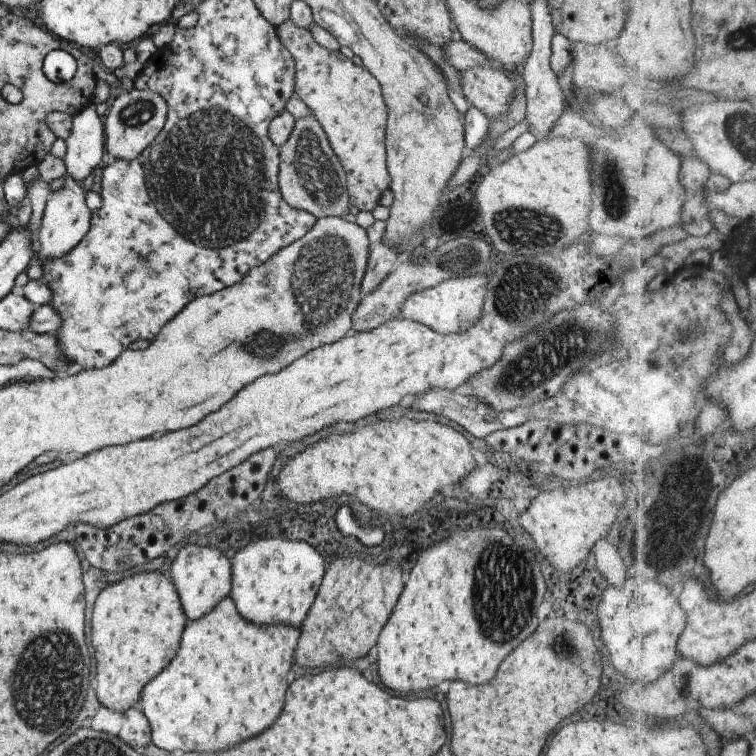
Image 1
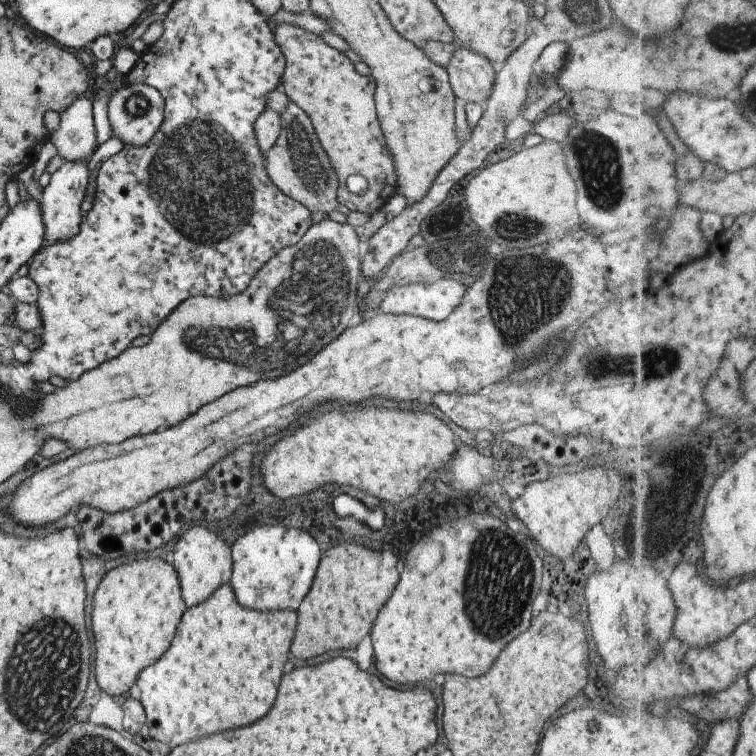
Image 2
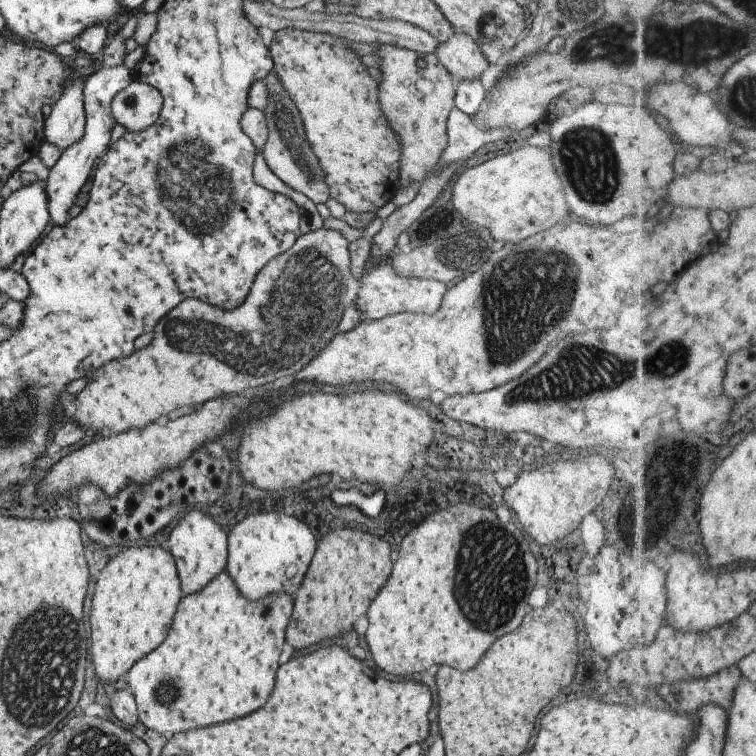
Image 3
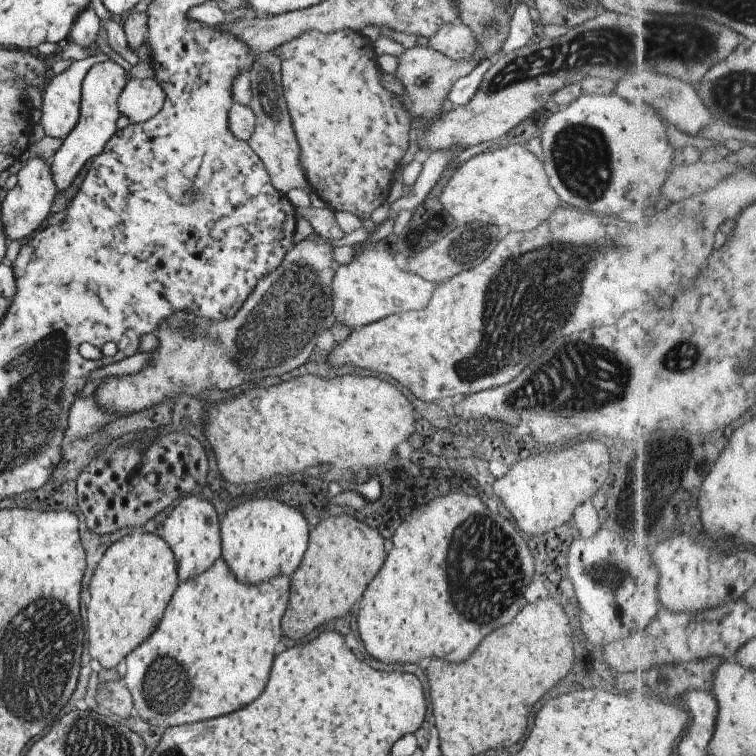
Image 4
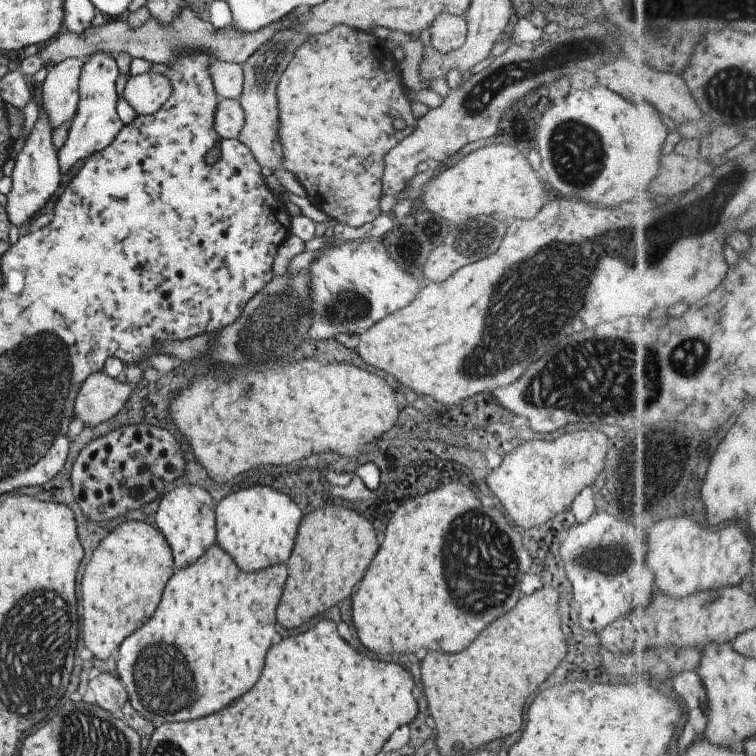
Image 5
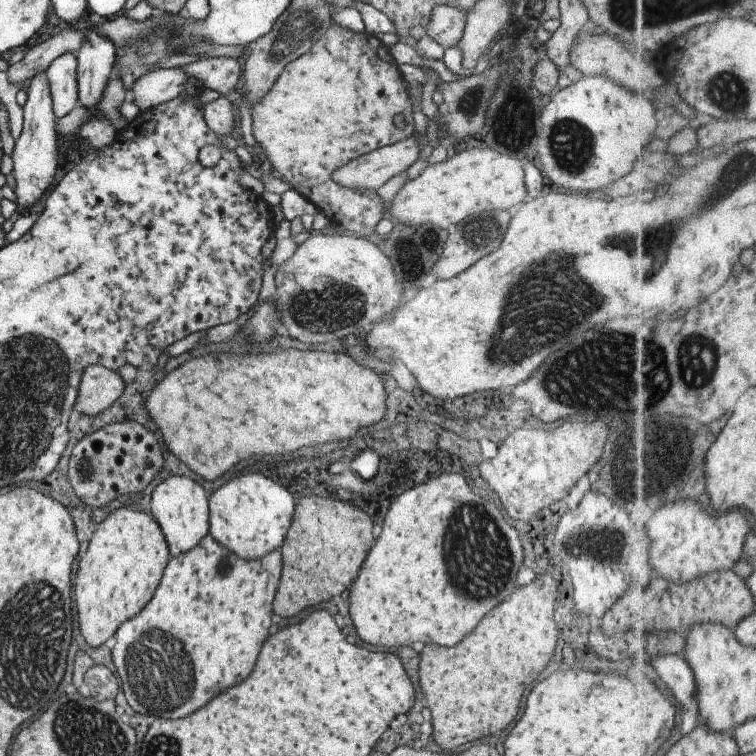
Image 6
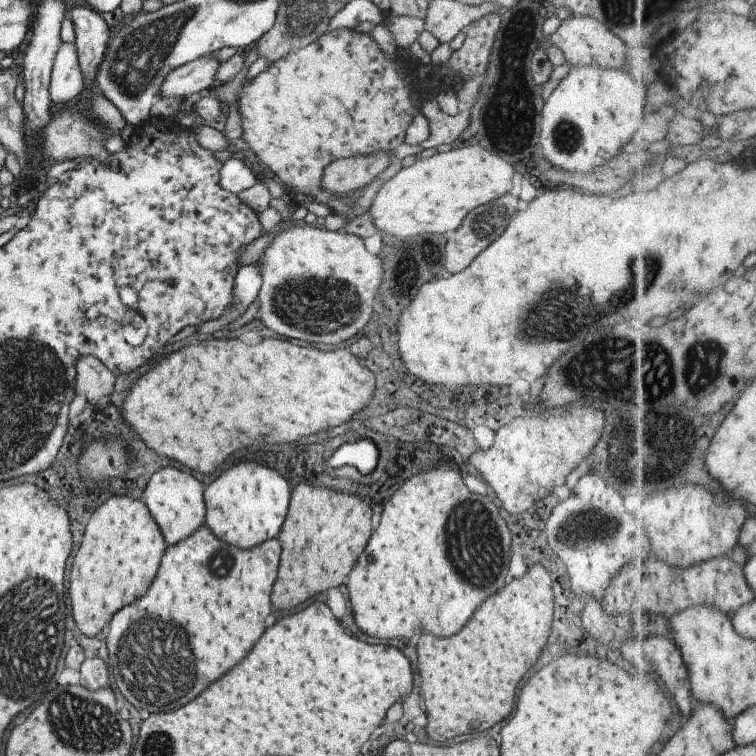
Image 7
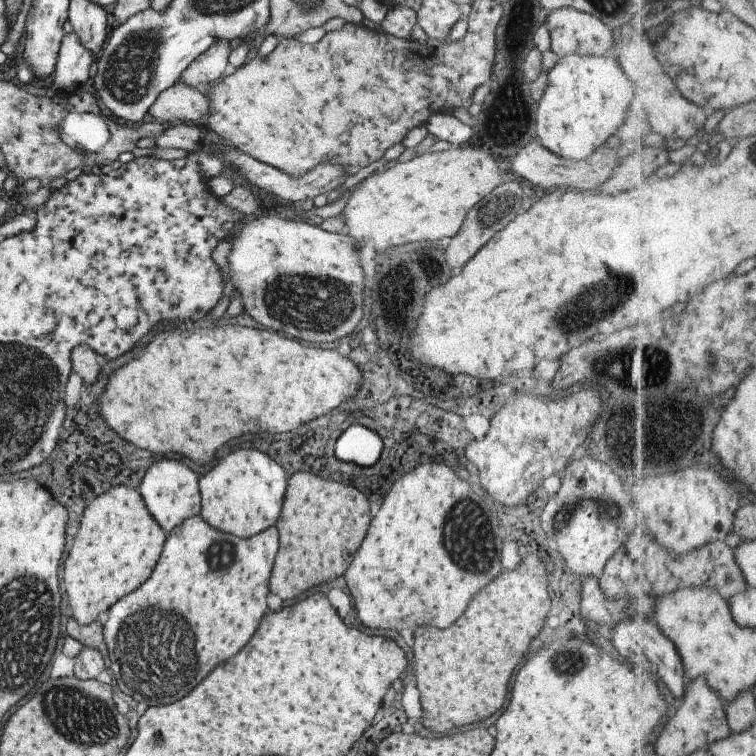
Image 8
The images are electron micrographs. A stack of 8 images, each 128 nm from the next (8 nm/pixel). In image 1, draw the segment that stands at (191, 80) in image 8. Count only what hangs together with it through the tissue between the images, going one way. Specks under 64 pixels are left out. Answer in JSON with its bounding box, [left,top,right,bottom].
[103,86,168,161]

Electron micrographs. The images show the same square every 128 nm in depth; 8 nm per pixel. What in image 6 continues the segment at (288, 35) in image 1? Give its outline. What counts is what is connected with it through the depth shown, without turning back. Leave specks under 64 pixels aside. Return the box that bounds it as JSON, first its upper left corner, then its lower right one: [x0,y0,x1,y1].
[252,22,413,239]

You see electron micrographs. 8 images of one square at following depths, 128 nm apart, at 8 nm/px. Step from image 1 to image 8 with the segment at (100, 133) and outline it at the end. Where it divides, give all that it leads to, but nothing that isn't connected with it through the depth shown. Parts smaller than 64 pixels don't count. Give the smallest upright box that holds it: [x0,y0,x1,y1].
[50,32,94,94]

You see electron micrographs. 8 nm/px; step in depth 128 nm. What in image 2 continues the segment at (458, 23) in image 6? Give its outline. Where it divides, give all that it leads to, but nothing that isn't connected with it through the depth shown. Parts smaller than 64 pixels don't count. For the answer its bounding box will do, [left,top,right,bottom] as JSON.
[446,45,497,106]

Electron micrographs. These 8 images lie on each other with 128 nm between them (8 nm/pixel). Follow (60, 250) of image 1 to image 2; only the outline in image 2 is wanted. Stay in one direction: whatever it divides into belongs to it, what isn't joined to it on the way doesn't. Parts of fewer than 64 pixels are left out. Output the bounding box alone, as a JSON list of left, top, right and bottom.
[39,161,90,244]

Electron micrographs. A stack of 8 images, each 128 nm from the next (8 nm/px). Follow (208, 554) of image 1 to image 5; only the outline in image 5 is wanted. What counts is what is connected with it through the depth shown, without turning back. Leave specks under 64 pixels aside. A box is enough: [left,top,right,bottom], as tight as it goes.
[154,485,217,570]

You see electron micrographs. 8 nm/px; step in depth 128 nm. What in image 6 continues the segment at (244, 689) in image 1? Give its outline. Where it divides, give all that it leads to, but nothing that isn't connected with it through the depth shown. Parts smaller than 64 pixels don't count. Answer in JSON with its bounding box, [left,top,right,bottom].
[112,533,282,718]

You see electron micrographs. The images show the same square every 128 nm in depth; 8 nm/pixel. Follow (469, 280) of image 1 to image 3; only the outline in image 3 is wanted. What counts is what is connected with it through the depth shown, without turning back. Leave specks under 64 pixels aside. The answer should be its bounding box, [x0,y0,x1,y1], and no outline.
[354,260,451,320]

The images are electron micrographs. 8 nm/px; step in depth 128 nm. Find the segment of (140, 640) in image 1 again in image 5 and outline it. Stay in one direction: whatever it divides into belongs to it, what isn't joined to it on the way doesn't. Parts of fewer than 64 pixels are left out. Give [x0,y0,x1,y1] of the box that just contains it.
[82,520,175,659]

